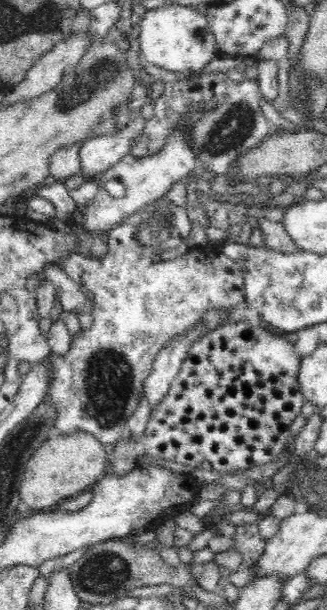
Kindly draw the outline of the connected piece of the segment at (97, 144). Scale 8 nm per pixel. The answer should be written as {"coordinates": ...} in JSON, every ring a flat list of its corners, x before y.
{"coordinates":[[136,114,129,124,115,134,91,137,81,145,81,176,89,179,105,173,131,154,132,144,144,129,146,120]]}

